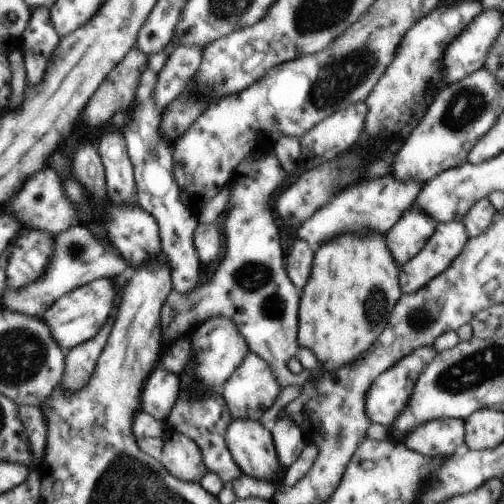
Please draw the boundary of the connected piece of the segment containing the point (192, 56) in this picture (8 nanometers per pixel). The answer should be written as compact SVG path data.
M174 45L168 53L167 61L158 73L153 99L157 110L162 112L177 96L179 91L184 91L188 82L195 76L201 65L203 50L198 47L185 47Z

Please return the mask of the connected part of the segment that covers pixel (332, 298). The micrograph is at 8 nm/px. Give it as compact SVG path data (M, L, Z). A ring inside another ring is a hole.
M379 233L344 234L332 242L322 244L316 250L312 276L304 286L299 300L299 346L311 350L329 373L352 364L375 343L387 327L392 309L402 296L399 272L400 268L392 258L384 235Z

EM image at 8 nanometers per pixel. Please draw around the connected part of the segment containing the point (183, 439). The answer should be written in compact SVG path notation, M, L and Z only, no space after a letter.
M176 430L163 441L160 462L181 481L198 483L208 473L199 445Z

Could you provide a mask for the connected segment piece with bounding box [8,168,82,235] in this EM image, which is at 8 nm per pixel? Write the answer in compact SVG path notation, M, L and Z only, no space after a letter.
M52 168L32 176L32 180L28 180L28 184L24 184L24 188L8 202L8 210L16 210L16 216L20 216L26 228L48 231L53 235L62 234L69 228L82 224L80 212L76 212L77 208L74 208L72 202L66 198L62 182Z

